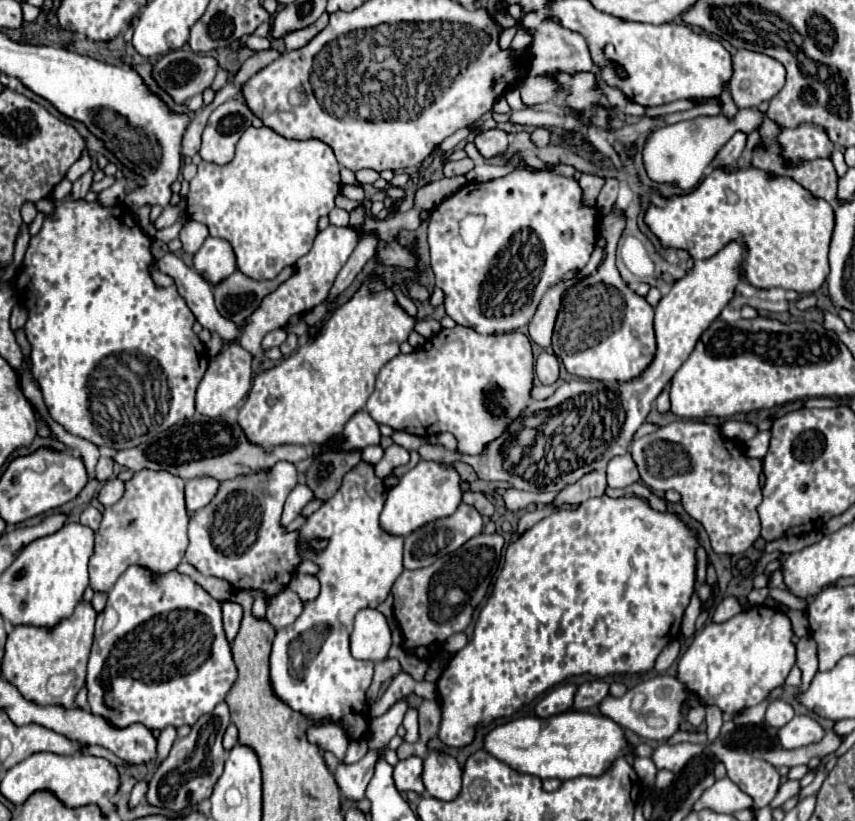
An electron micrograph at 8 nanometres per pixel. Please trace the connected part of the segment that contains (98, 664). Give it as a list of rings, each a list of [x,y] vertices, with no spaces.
[[[129,567],[117,579],[113,589],[109,591],[107,607],[97,615],[97,625],[95,625],[95,639],[93,639],[89,669],[87,669],[87,691],[89,691],[87,697],[89,697],[91,713],[105,717],[115,727],[127,727],[131,723],[143,723],[151,731],[155,731],[155,729],[161,731],[167,725],[173,725],[173,727],[193,725],[201,715],[211,713],[215,709],[215,705],[225,699],[225,695],[231,689],[231,685],[235,683],[235,679],[237,679],[237,667],[235,667],[235,661],[233,661],[231,645],[229,645],[229,641],[225,637],[225,631],[223,631],[221,603],[217,599],[213,599],[201,585],[197,585],[187,575],[181,575],[179,571],[169,571],[167,575],[159,575],[159,579],[155,579],[155,575],[151,575],[151,571],[143,571],[143,567]]]

